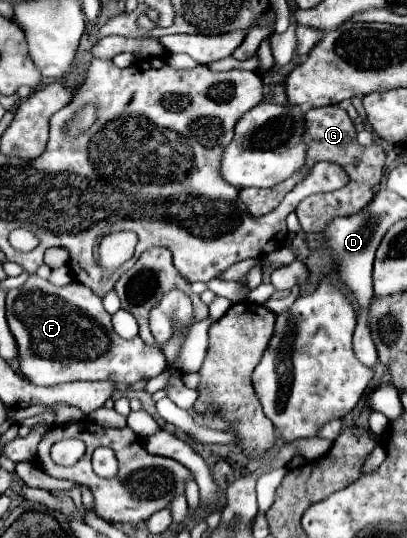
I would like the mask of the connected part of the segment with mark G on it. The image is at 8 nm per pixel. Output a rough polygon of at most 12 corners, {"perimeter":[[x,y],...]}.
{"perimeter":[[306,113],[306,163],[342,165],[350,183],[304,199],[304,233],[354,215],[374,197],[386,153],[364,147],[348,113]]}

